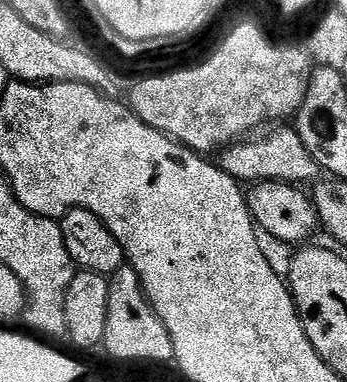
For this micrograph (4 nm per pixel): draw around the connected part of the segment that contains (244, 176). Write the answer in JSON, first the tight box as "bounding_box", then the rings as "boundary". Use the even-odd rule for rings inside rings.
{"bounding_box":[217,126,321,186],"boundary":[[[279,126],[271,131],[275,130],[276,132],[271,132],[268,136],[256,135],[254,138],[236,142],[230,148],[222,149],[217,160],[219,167],[247,186],[254,186],[260,180],[272,180],[278,184],[296,186],[307,186],[307,183],[310,185],[318,181],[321,176],[319,163],[315,161],[313,154],[309,154],[309,150],[305,150],[305,142],[301,142],[294,127]]]}

